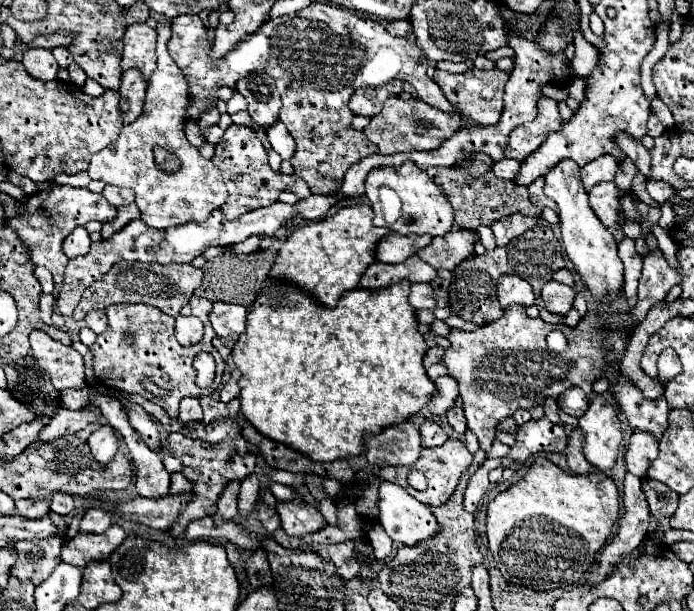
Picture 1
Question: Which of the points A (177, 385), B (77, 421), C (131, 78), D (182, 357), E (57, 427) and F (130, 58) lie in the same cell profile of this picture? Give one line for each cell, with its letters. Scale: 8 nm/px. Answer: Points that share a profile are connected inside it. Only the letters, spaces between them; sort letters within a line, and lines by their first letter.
A D
B E
C
F

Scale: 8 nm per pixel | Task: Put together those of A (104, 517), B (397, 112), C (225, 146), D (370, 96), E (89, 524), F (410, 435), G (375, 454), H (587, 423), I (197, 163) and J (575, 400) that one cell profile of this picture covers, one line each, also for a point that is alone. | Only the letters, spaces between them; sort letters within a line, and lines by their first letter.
A E
B
C
D
F G
H
I
J

